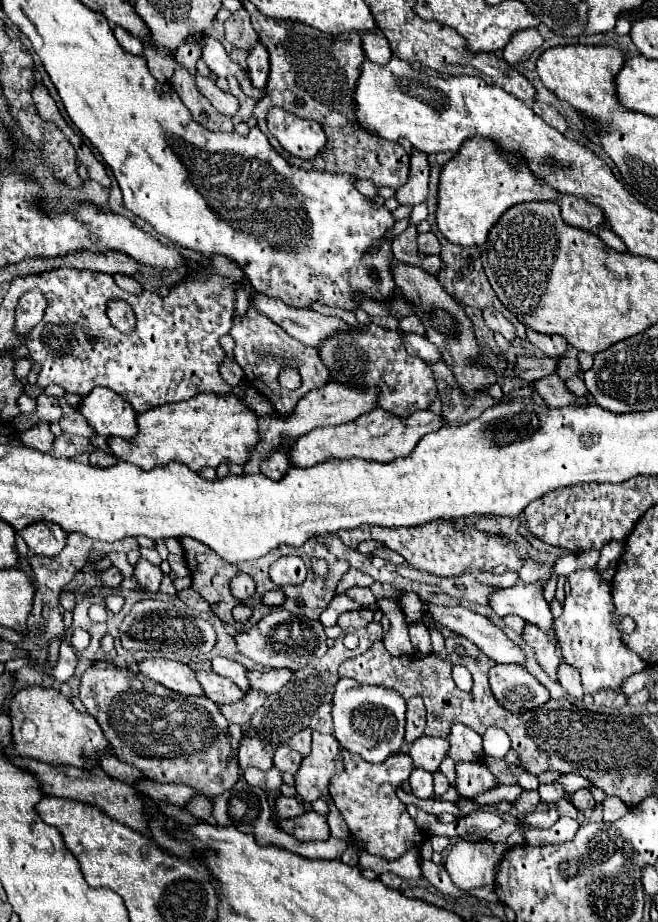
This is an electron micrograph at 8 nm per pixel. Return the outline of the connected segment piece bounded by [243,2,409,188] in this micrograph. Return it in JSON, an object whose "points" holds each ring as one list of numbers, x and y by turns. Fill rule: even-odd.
{"points":[[243,2,243,6,251,14,253,28,257,30,259,40,267,46,271,56,267,94,257,102,253,110,257,116,257,126,269,134,265,116,269,108,275,106,293,112,293,116,315,120,323,126,327,144,325,152,317,154,313,160,307,160,309,170,327,170,337,174,353,174,357,178,369,178,377,188,401,188,409,176,409,154,401,144,367,134,355,120,353,90,361,72,361,62,365,60,359,34,353,32,347,36,333,36,301,22,267,18,251,2]]}

